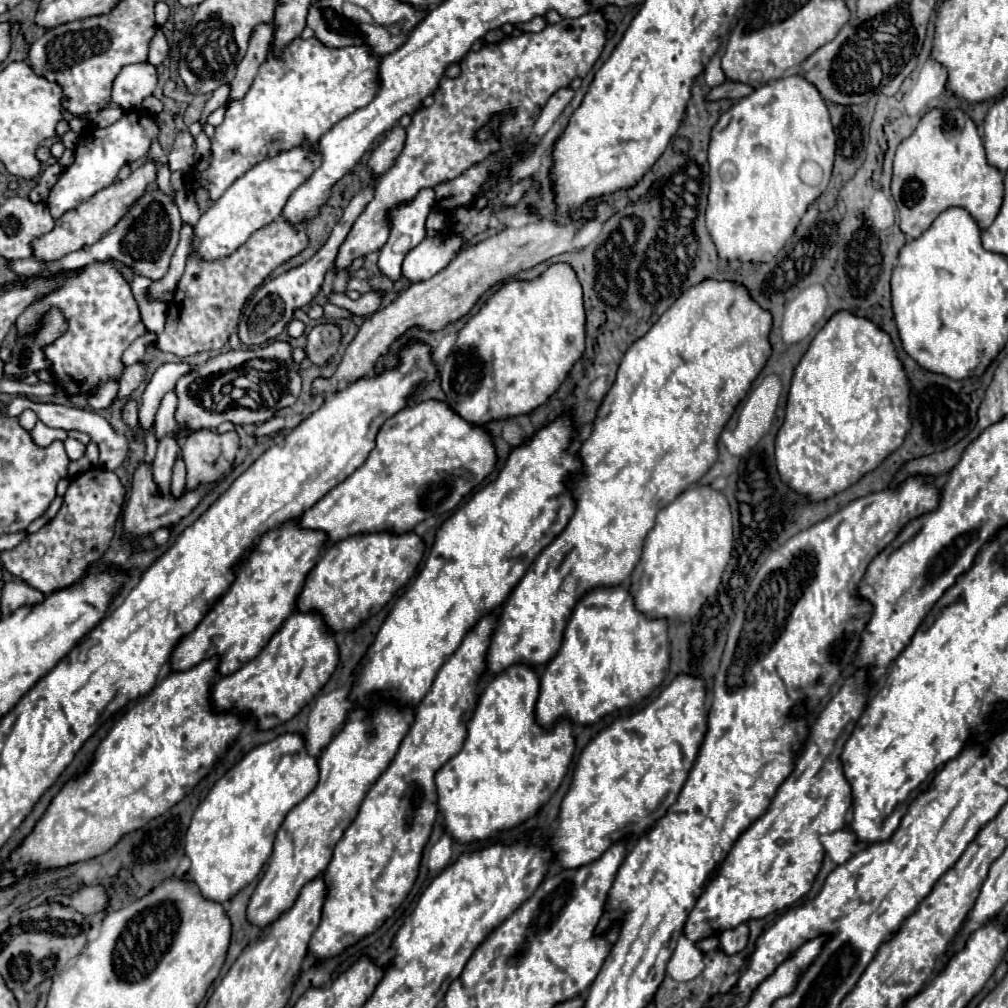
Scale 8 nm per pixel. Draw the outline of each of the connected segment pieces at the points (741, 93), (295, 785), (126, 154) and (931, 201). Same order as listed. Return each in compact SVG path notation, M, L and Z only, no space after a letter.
M725 80L721 86L717 86L717 88L709 94L709 100L713 100L713 102L723 100L723 98L729 98L729 100L739 100L739 98L745 98L749 92L753 92L753 88L751 88L751 86L741 84L741 82L731 82L731 80Z
M281 734L275 740L257 746L241 762L237 762L221 780L215 782L207 798L197 806L193 814L191 826L187 830L187 844L185 854L191 860L191 868L187 870L185 878L197 882L201 894L215 902L225 902L235 896L241 888L245 888L251 880L257 878L263 864L271 856L273 840L283 824L287 812L299 804L309 792L317 786L319 780L319 764L315 756L309 756L305 748L305 740L301 734Z
M129 110L125 112L115 124L107 128L93 128L87 134L79 136L77 148L75 148L75 160L69 168L63 170L63 176L59 182L51 188L51 194L47 198L47 208L51 216L57 220L65 212L77 208L85 200L89 200L95 192L111 186L117 180L117 172L123 164L141 160L149 154L151 144L159 138L159 126L155 116L147 114L145 110Z
M931 108L921 116L915 132L897 148L891 194L899 208L901 230L909 238L921 236L937 214L951 206L965 208L977 220L979 228L985 230L1001 208L1003 174L987 162L983 140L965 110Z

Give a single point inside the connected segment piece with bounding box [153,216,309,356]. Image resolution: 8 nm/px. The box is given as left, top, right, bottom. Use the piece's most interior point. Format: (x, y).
(209, 299)

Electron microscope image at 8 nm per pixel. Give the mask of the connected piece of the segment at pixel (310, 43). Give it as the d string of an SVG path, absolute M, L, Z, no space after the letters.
M315 36L309 40L301 40L301 38L293 40L281 58L275 58L269 52L247 96L239 102L231 102L227 106L223 124L215 128L215 140L211 144L213 150L211 166L203 172L195 170L187 180L187 188L193 190L205 188L209 190L211 200L217 200L237 178L241 178L249 168L253 168L267 156L273 156L281 150L299 144L317 142L325 132L329 132L329 128L333 128L333 124L337 124L337 120L343 120L345 116L349 116L349 112L355 112L357 108L363 108L365 104L369 104L369 100L373 100L373 96L379 92L381 86L381 80L377 76L379 64L381 58L373 54L373 48L369 44L329 48L323 42L319 42Z

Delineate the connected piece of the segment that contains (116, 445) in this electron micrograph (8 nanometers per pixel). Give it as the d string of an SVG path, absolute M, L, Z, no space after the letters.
M17 396L17 398L13 398L13 402L9 404L7 414L9 414L9 416L19 416L25 408L31 408L31 410L37 414L37 418L39 418L43 424L47 424L49 428L79 430L79 432L89 434L91 440L93 440L93 442L99 446L99 450L101 450L99 466L105 468L105 470L111 470L111 472L113 472L113 470L125 460L125 456L127 456L127 450L129 450L129 446L127 446L127 438L125 438L123 434L117 434L117 432L111 428L111 424L109 424L101 414L97 414L97 412L79 410L79 408L69 406L69 404L39 404L39 402L31 402L31 400L25 398L25 396Z

